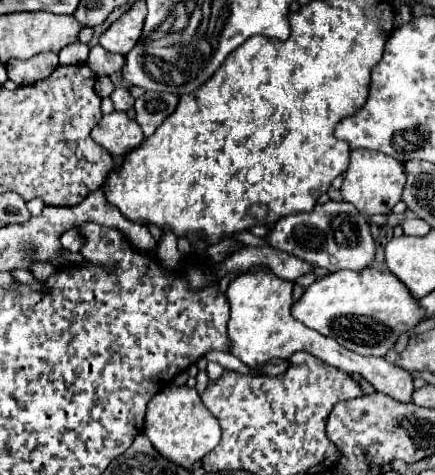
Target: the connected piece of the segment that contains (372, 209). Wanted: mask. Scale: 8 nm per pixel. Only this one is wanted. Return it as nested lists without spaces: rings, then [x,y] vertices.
[[[352,150],[350,166],[344,172],[344,182],[342,182],[340,192],[342,192],[342,198],[354,204],[364,216],[390,214],[402,196],[404,184],[406,184],[404,166],[396,158],[374,152],[374,150]]]

